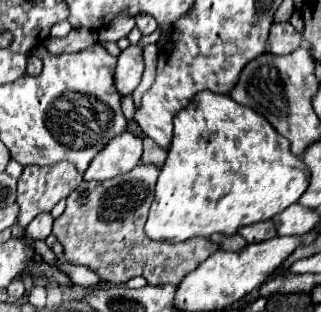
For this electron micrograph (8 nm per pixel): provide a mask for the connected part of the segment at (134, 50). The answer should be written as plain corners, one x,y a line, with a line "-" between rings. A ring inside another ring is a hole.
129,45
119,55
115,69
115,87
123,97
131,95
139,85
141,75
143,75
143,49
139,45

